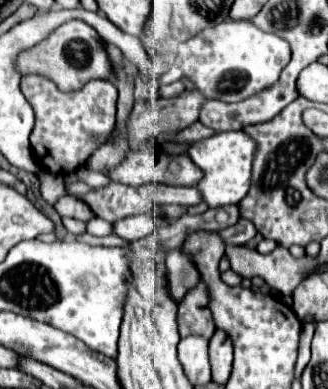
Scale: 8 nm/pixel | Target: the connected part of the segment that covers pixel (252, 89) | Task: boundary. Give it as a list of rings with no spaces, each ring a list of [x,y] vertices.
[[[223,20],[213,28],[205,28],[187,42],[179,44],[177,58],[167,74],[161,76],[163,84],[187,78],[207,100],[241,102],[273,86],[281,70],[289,64],[291,50],[285,40],[269,32],[261,32],[249,20]]]

